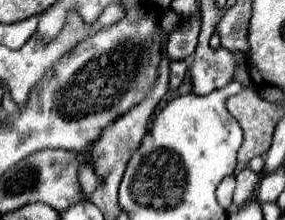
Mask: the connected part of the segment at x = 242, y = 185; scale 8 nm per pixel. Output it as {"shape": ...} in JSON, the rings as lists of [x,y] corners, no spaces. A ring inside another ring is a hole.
{"shape":[[[244,168],[242,172],[236,174],[236,192],[234,192],[234,204],[242,204],[244,200],[248,200],[252,196],[252,192],[258,186],[260,176],[254,174],[250,168]]]}

